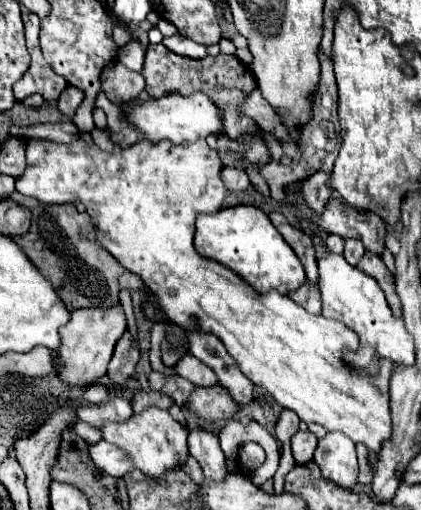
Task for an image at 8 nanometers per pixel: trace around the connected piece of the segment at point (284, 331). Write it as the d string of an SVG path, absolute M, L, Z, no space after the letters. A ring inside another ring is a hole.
M82 137L76 139L74 143L70 145L60 145L60 143L54 143L54 141L42 141L42 139L30 139L28 141L28 147L26 147L26 171L24 175L20 175L16 179L16 191L20 191L22 195L30 195L34 199L38 199L40 203L46 203L46 205L54 205L54 203L84 203L86 209L88 209L88 215L92 217L92 225L94 225L94 231L100 233L96 235L98 243L102 247L106 247L106 251L110 251L128 271L136 273L144 285L148 287L148 291L156 297L160 309L164 311L166 319L174 325L178 325L180 329L184 329L186 333L192 333L192 331L202 331L202 333L212 333L216 335L224 347L228 349L228 353L234 357L234 361L240 365L240 371L258 387L266 389L280 405L292 409L298 413L298 417L306 423L314 421L314 423L320 423L322 427L326 427L328 431L342 431L344 435L348 435L354 443L364 443L368 445L370 451L378 453L380 447L382 447L382 441L390 439L390 431L392 431L392 421L390 421L390 409L388 409L388 401L390 401L390 395L388 395L388 381L390 381L390 367L386 367L386 371L382 371L382 375L376 375L374 379L370 379L370 375L350 375L350 371L346 371L346 365L342 363L342 347L354 347L354 343L358 343L358 337L348 329L348 327L342 327L340 321L330 321L326 319L324 315L312 315L308 313L306 309L302 309L298 303L294 303L288 295L280 295L276 289L274 291L268 291L268 293L260 293L256 291L254 287L250 287L238 273L234 273L232 269L220 265L218 261L212 261L212 259L206 259L202 257L196 249L194 249L194 221L200 213L216 213L222 209L222 201L226 199L228 195L228 189L220 177L222 173L222 161L218 157L216 151L212 151L206 143L206 139L198 139L190 145L174 145L172 141L160 141L160 143L150 143L150 141L142 141L142 143L134 143L130 147L120 147L120 145L114 145L114 151L112 153L106 153L102 151L100 147L92 145L92 143L86 143Z

